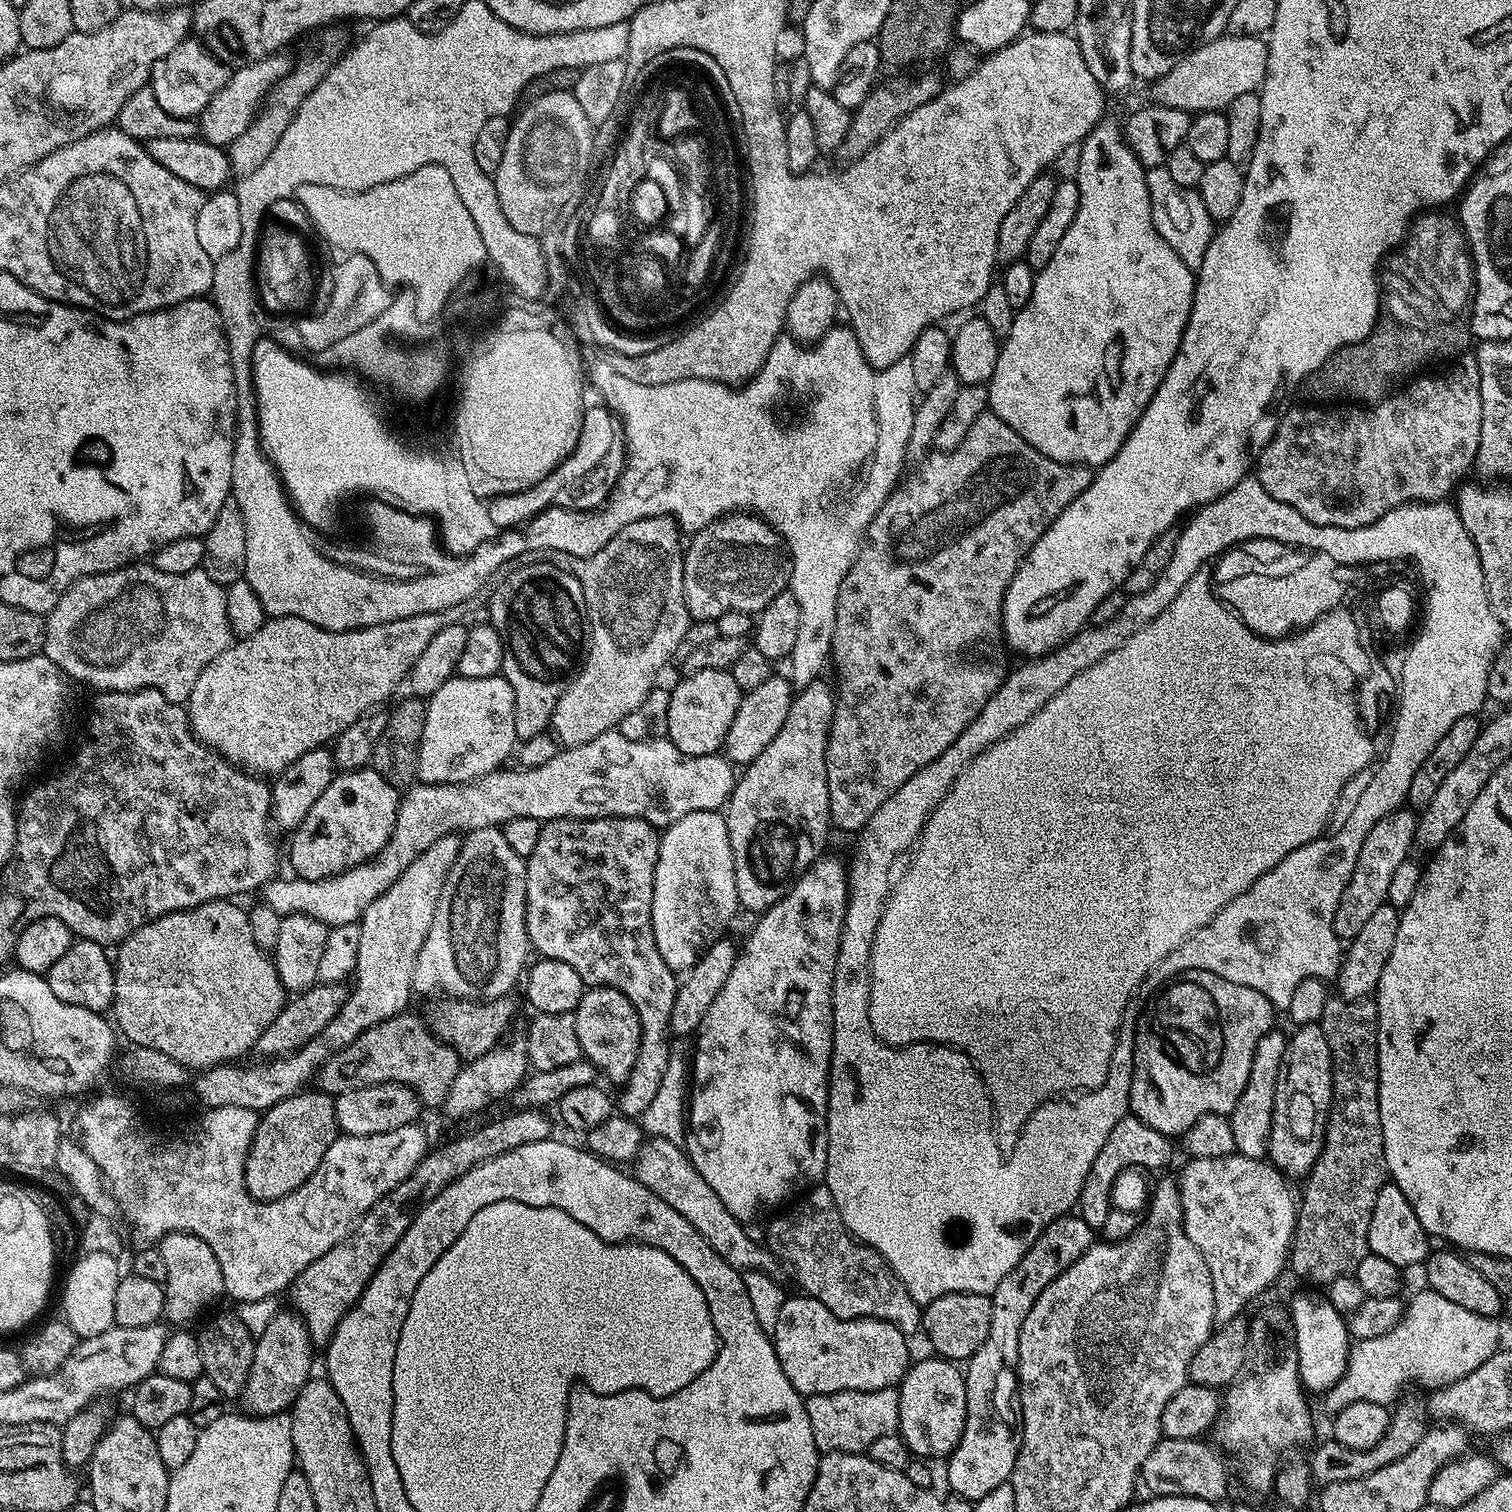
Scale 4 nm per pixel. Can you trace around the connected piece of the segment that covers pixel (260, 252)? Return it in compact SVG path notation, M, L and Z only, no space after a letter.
M269 223L261 231L256 245L256 287L258 300L272 312L296 312L314 300L318 276L312 269L309 241L283 224Z

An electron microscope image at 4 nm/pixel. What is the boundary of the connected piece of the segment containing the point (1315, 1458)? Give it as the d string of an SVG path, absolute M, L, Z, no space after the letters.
M1401 1395L1395 1401L1394 1407L1391 1409L1392 1424L1386 1430L1386 1434L1382 1434L1382 1439L1375 1446L1370 1446L1370 1450L1350 1450L1350 1446L1342 1446L1331 1438L1325 1439L1325 1444L1318 1445L1313 1450L1312 1456L1310 1455L1313 1481L1317 1485L1323 1486L1330 1482L1350 1482L1354 1478L1366 1478L1366 1474L1374 1474L1374 1470L1382 1470L1382 1466L1390 1466L1390 1462L1398 1462L1398 1458L1410 1454L1410 1450L1414 1450L1414 1446L1418 1446L1418 1442L1422 1442L1422 1438L1428 1433L1430 1420L1426 1415L1425 1397L1423 1395L1421 1397L1408 1395Z

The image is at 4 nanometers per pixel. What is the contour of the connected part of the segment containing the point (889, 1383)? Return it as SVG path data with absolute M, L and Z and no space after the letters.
M807 1294L795 1295L789 1295L782 1302L782 1311L778 1314L778 1326L774 1326L770 1339L774 1345L774 1355L778 1358L781 1372L786 1374L786 1378L790 1378L794 1390L798 1390L801 1396L807 1398L814 1394L834 1394L842 1390L862 1390L865 1392L866 1390L896 1388L900 1381L904 1379L910 1367L910 1359L908 1360L908 1344L910 1344L910 1340L903 1332L899 1332L896 1325L885 1320L843 1320L834 1315L830 1310L826 1310L826 1306L822 1306L822 1302L818 1302L814 1297Z

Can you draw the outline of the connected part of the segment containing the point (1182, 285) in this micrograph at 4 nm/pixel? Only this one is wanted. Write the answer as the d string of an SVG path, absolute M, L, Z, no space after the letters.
M1101 122L1097 124L1096 129L1079 145L1078 153L1080 152L1080 157L1076 160L1076 173L1074 173L1074 179L1078 186L1078 194L1080 195L1078 214L1074 214L1074 222L1070 222L1070 230L1066 230L1066 235L1062 237L1062 242L1058 242L1058 250L1054 250L1054 258L1050 258L1050 262L1046 262L1046 266L1036 272L1034 294L1030 294L1030 302L1026 302L1026 306L1017 311L1016 317L1014 318L1014 326L1010 326L1010 334L1003 337L1000 345L1000 353L998 354L998 366L994 366L994 374L986 385L988 390L988 403L991 411L995 412L998 418L1002 418L1002 422L1006 422L1006 426L1010 426L1010 430L1017 432L1027 444L1034 446L1034 450L1046 454L1046 458L1054 458L1063 464L1099 466L1105 464L1110 458L1114 458L1114 454L1118 454L1118 450L1124 445L1126 438L1132 433L1132 427L1136 425L1138 418L1142 418L1142 414L1146 410L1150 398L1154 398L1154 394L1158 390L1162 378L1166 378L1166 370L1170 370L1170 362L1174 362L1174 354L1178 354L1178 346L1182 342L1182 334L1186 330L1186 322L1190 318L1190 310L1194 302L1194 290L1196 289L1196 277L1193 269L1188 268L1186 262L1182 262L1182 258L1178 258L1178 254L1174 254L1174 250L1170 250L1170 242L1166 242L1166 238L1162 238L1162 234L1158 234L1158 230L1154 226L1152 207L1150 206L1150 190L1148 189L1148 173L1144 165L1138 162L1138 158L1132 153L1132 147L1124 141L1124 133L1121 125L1119 123L1108 123L1109 122Z

